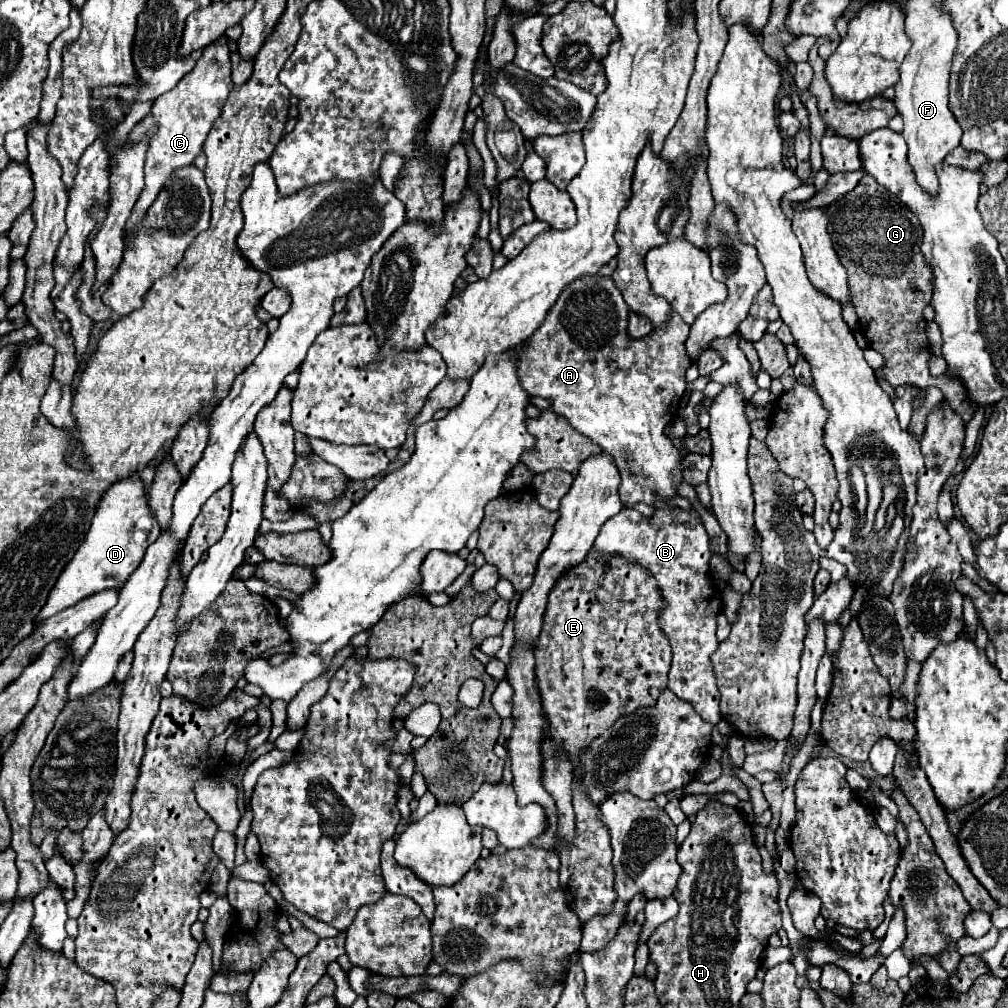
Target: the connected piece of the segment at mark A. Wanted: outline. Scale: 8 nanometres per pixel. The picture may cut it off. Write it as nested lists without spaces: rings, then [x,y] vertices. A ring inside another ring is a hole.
[[[592,275],[576,279],[562,291],[542,327],[528,339],[528,347],[518,351],[518,375],[522,387],[530,395],[550,399],[552,409],[558,415],[566,417],[580,433],[590,435],[590,439],[602,447],[602,453],[614,457],[622,479],[618,493],[624,507],[646,503],[654,509],[672,511],[674,505],[670,505],[668,499],[678,495],[682,483],[682,457],[664,429],[676,417],[678,403],[686,391],[684,375],[690,367],[690,359],[686,359],[684,341],[690,327],[672,311],[670,327],[666,327],[666,331],[652,331],[642,339],[630,339],[626,335],[626,319],[628,307],[610,277]]]

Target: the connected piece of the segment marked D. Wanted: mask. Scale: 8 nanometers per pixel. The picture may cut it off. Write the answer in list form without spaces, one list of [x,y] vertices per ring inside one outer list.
[[[132,475],[130,479],[122,479],[122,483],[116,483],[114,489],[106,491],[106,495],[102,497],[102,503],[96,509],[92,527],[82,547],[78,547],[74,559],[66,565],[66,569],[58,577],[54,591],[50,591],[46,605],[36,617],[36,625],[64,611],[66,607],[76,605],[80,599],[92,593],[110,587],[120,589],[122,583],[126,583],[126,579],[134,573],[134,567],[138,567],[138,563],[142,561],[146,547],[152,545],[158,537],[160,537],[160,527],[148,507],[148,499],[138,475]]]

